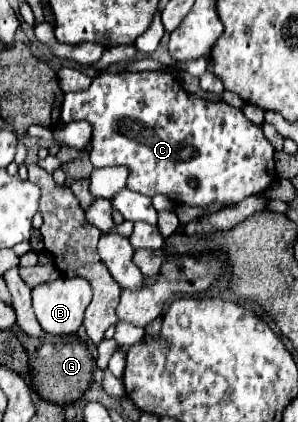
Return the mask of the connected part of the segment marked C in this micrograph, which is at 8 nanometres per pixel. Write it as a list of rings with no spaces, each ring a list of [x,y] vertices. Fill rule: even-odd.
[[[106,72],[106,74],[98,74],[94,78],[94,82],[90,84],[88,90],[82,92],[72,92],[64,96],[64,104],[62,104],[62,120],[64,122],[72,122],[72,120],[88,120],[94,126],[94,138],[92,138],[92,150],[90,150],[90,162],[94,168],[106,168],[106,166],[128,166],[130,168],[130,178],[128,178],[128,188],[134,192],[140,192],[144,196],[156,196],[156,194],[164,194],[168,198],[172,198],[178,204],[184,206],[198,206],[198,208],[208,208],[212,204],[222,204],[224,208],[228,206],[236,206],[238,202],[242,202],[248,196],[254,194],[262,194],[266,192],[276,180],[276,162],[274,162],[274,148],[270,146],[270,142],[262,136],[262,128],[252,124],[250,120],[246,120],[246,116],[242,114],[240,108],[228,106],[226,102],[208,102],[196,94],[188,94],[176,80],[174,76],[166,74],[166,72]]]

